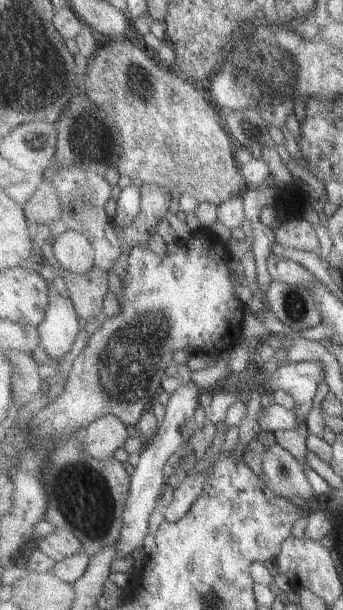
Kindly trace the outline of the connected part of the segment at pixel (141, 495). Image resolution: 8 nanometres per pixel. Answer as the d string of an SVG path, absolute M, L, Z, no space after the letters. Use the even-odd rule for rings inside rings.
M193 383L180 385L180 387L171 394L167 405L166 413L162 423L159 426L155 436L147 442L145 451L141 454L140 461L136 464L134 472L131 475L131 485L128 491L128 500L123 512L124 528L116 544L118 549L118 559L130 557L138 547L143 547L144 539L148 537L148 527L150 527L150 515L155 510L160 509L159 501L161 494L167 484L167 476L164 474L166 465L169 465L168 459L174 456L174 451L178 451L186 441L190 442L194 435L197 425L194 422L194 413L200 407L201 388Z

